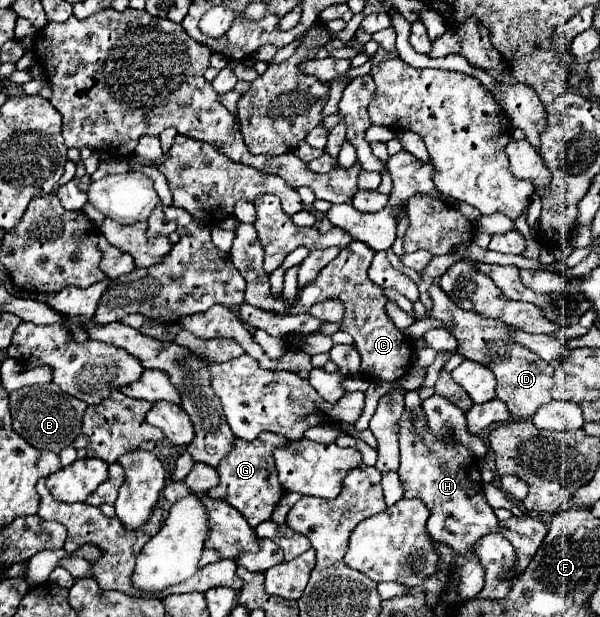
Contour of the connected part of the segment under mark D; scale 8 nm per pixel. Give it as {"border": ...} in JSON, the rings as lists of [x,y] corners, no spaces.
{"border":[[[433,283],[429,287],[429,295],[433,299],[433,311],[429,313],[429,317],[453,323],[453,329],[449,329],[449,331],[459,341],[459,353],[463,353],[471,361],[477,361],[477,363],[489,367],[495,373],[497,399],[501,399],[509,407],[509,411],[515,419],[531,419],[533,413],[541,405],[551,401],[549,389],[555,383],[553,381],[553,367],[547,361],[543,361],[541,357],[537,357],[535,353],[531,353],[529,349],[515,345],[509,339],[509,335],[505,333],[507,325],[503,321],[487,319],[487,317],[481,317],[473,311],[463,311],[461,307],[457,307],[449,299],[449,295],[437,283]]]}

